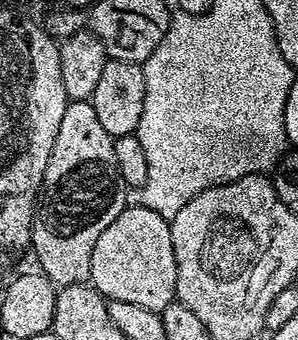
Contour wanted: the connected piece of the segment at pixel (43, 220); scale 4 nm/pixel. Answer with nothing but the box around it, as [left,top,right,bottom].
[31,100,127,289]

